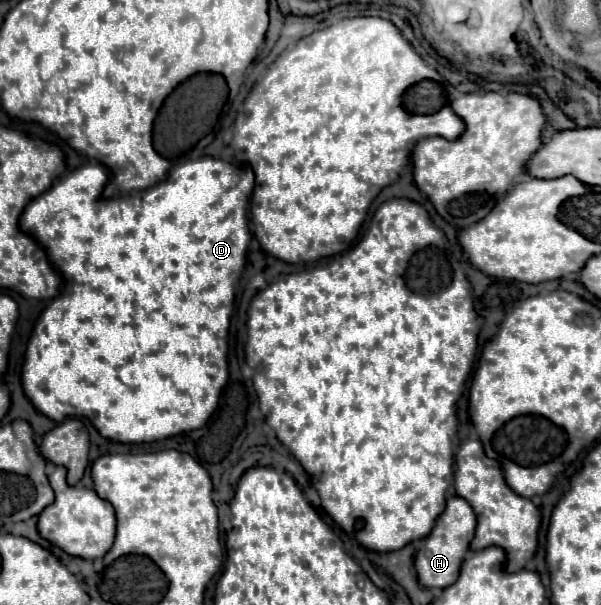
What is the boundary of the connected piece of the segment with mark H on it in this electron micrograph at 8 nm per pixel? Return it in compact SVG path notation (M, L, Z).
M458 495L448 497L448 505L444 513L438 517L432 533L426 537L424 547L416 551L414 565L418 571L418 581L424 587L440 587L440 589L452 585L460 575L460 565L464 561L464 555L470 549L474 531L476 531L476 513L470 507L470 503Z

